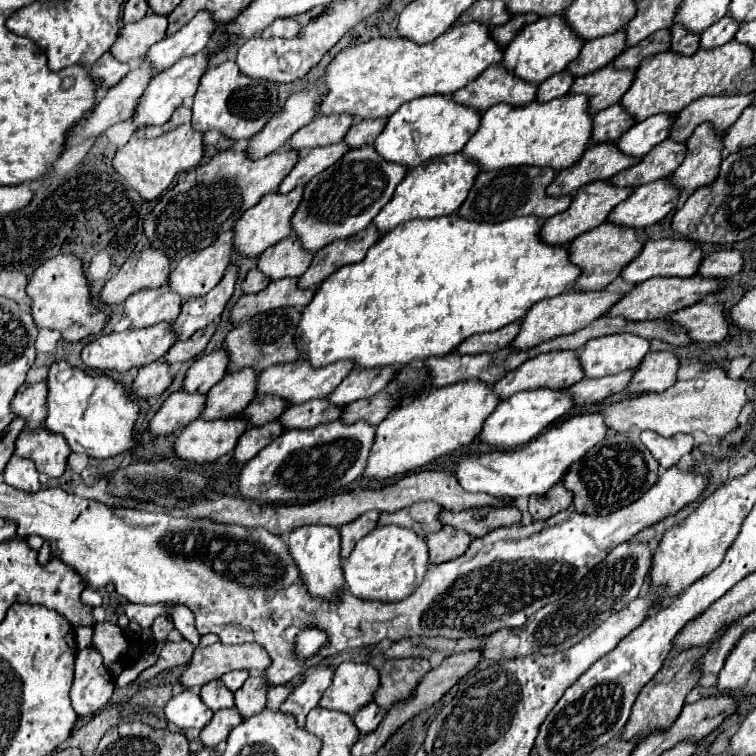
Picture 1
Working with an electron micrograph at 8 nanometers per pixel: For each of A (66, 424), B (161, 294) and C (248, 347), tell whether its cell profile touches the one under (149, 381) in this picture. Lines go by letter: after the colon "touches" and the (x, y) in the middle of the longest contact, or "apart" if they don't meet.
A: touches (131, 395)
B: apart
C: apart

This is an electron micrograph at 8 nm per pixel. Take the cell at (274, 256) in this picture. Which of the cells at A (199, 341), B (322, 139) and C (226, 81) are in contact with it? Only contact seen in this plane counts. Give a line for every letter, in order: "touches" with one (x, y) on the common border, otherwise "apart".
A: apart
B: apart
C: apart

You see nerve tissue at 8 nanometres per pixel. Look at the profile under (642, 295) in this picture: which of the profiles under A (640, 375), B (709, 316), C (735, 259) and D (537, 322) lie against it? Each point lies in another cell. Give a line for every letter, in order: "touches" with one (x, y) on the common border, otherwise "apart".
A: apart
B: touches (686, 305)
C: touches (709, 278)
D: touches (612, 305)

